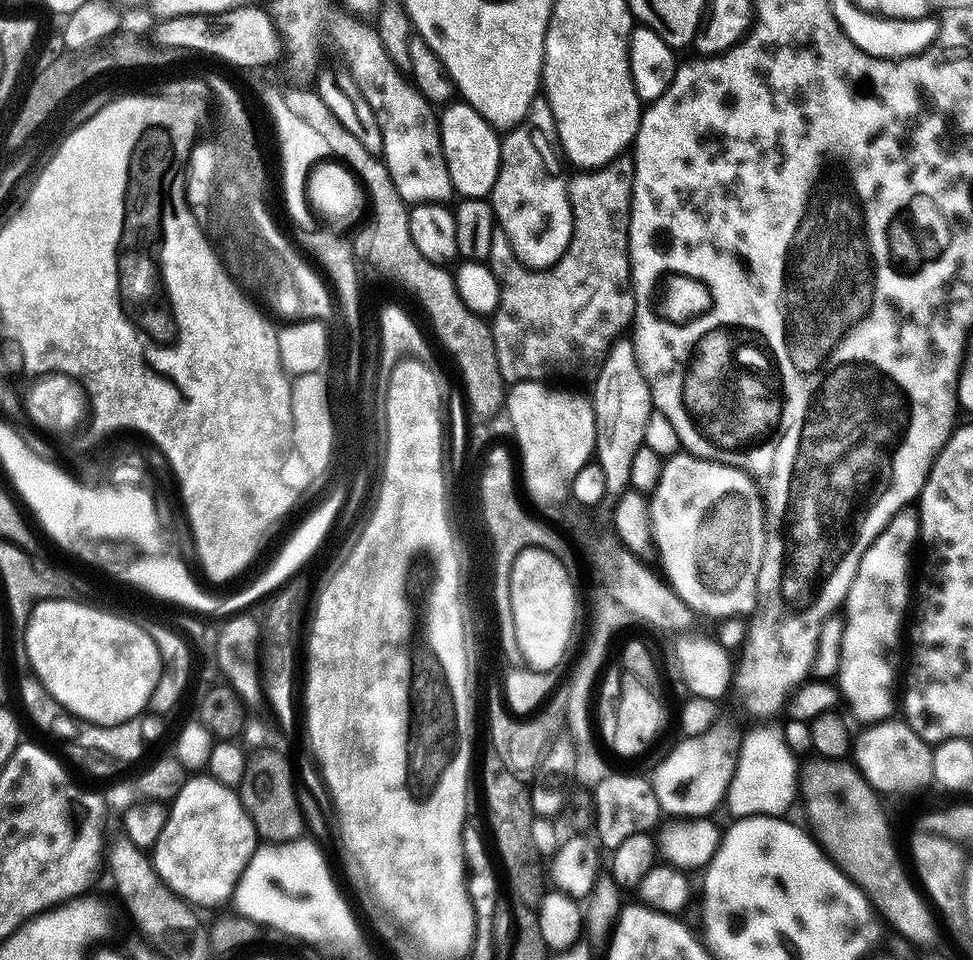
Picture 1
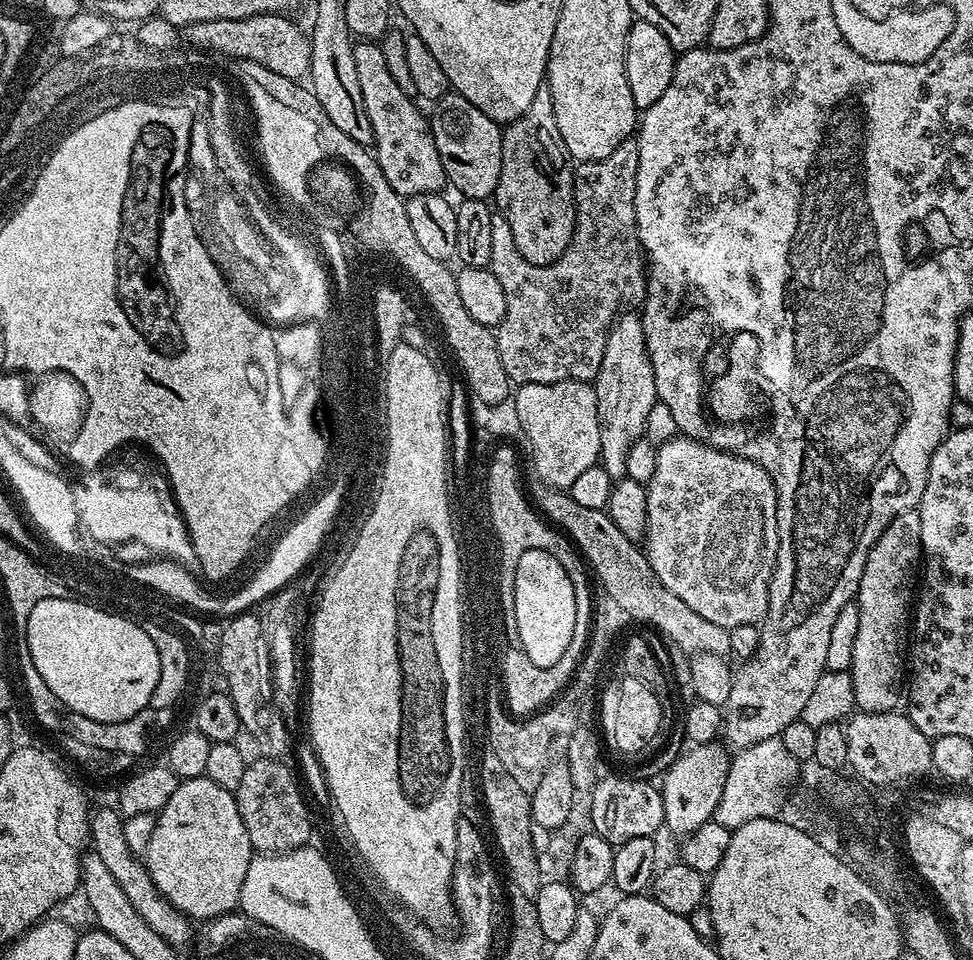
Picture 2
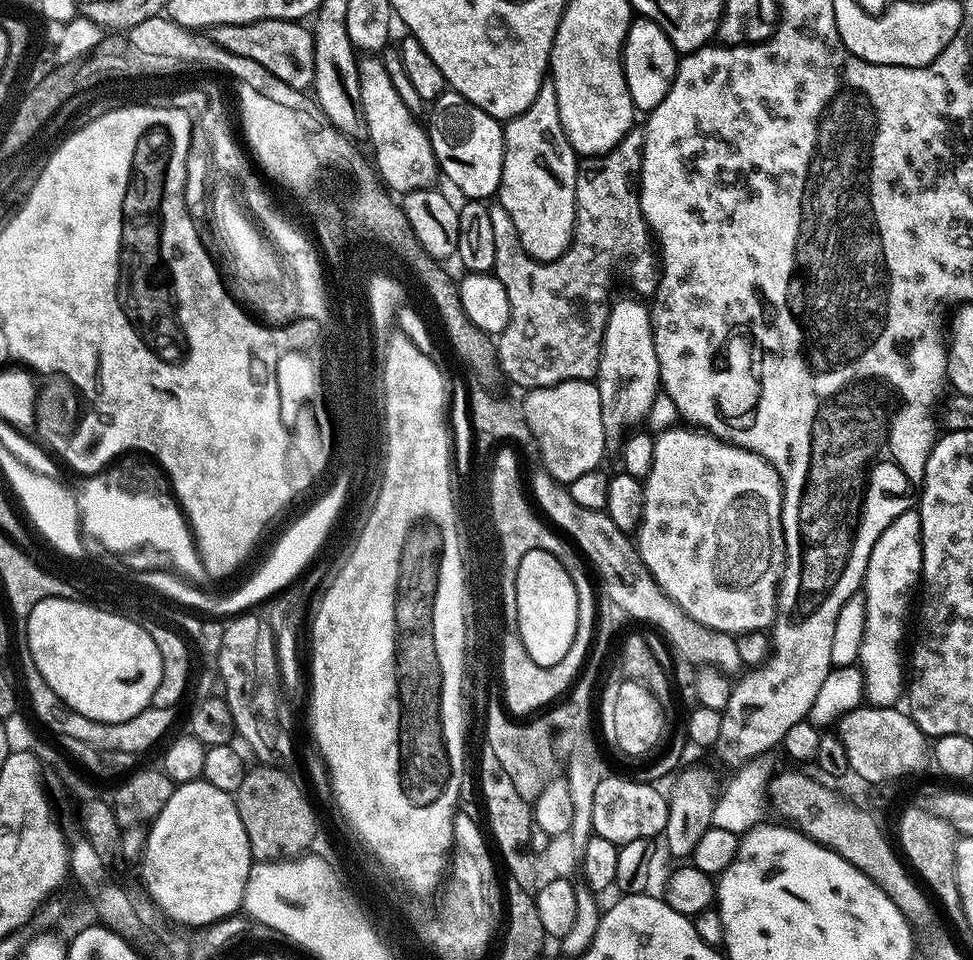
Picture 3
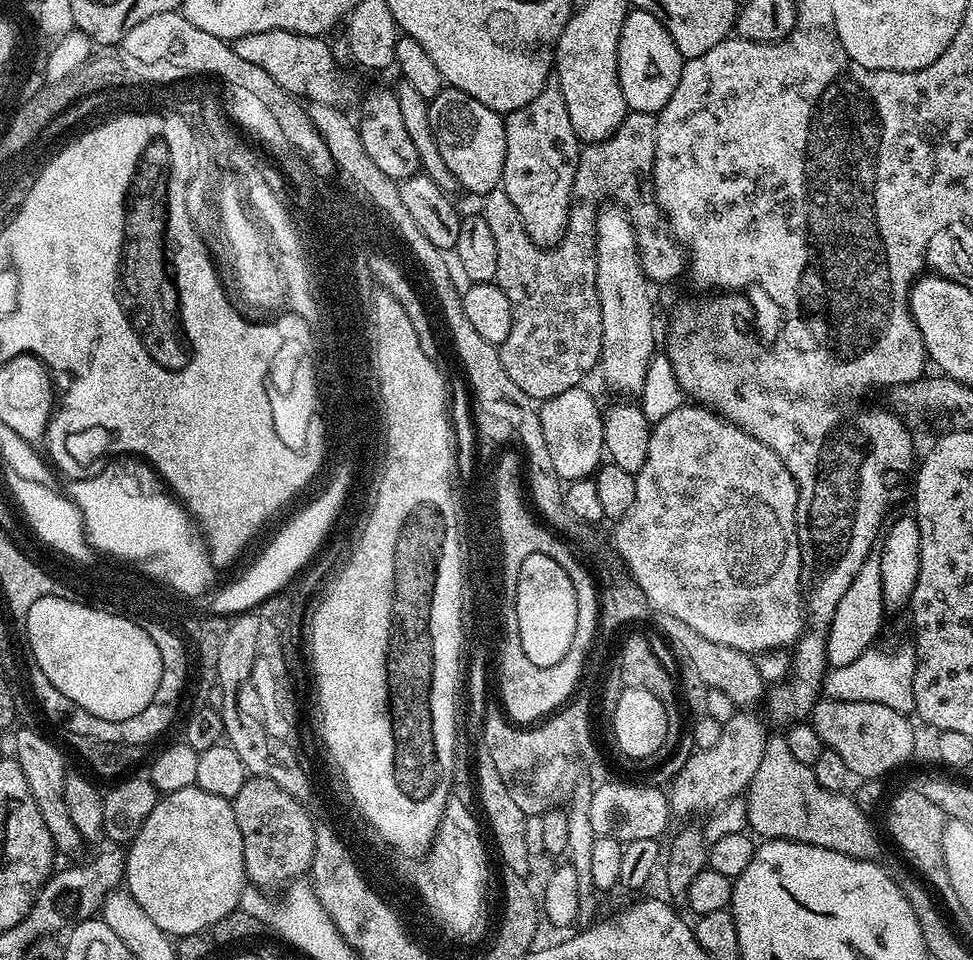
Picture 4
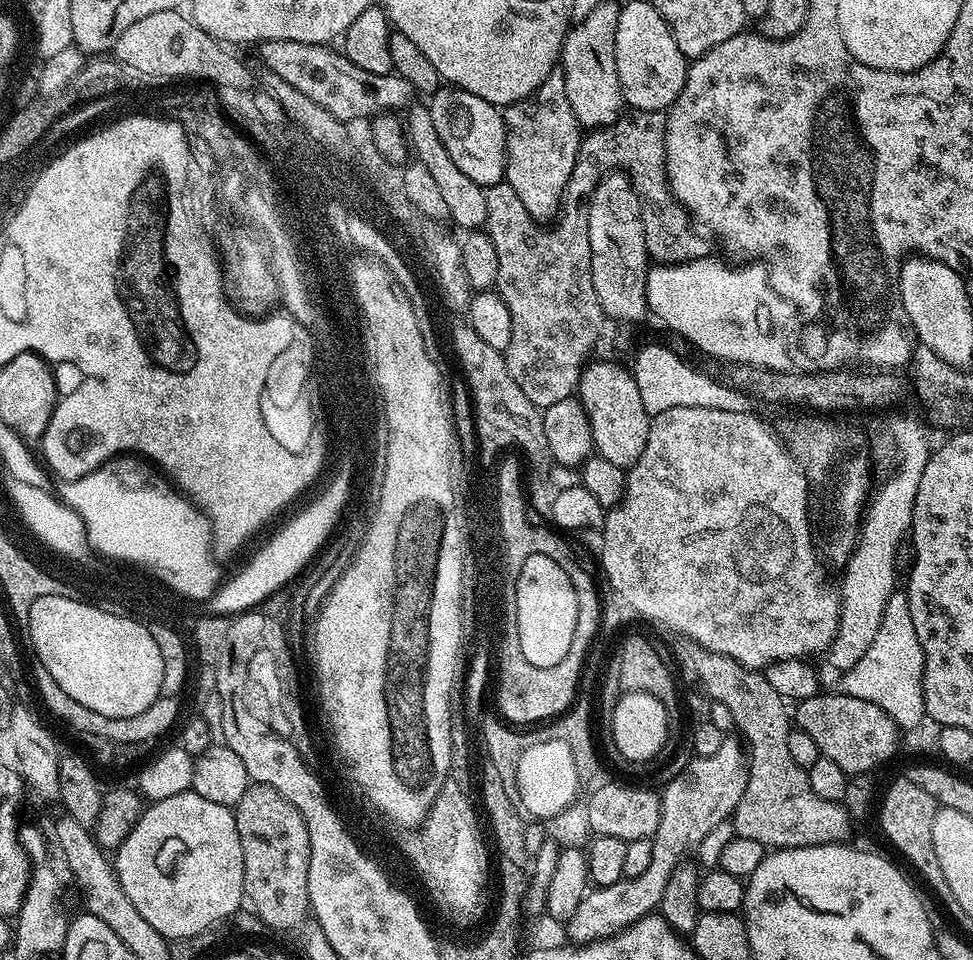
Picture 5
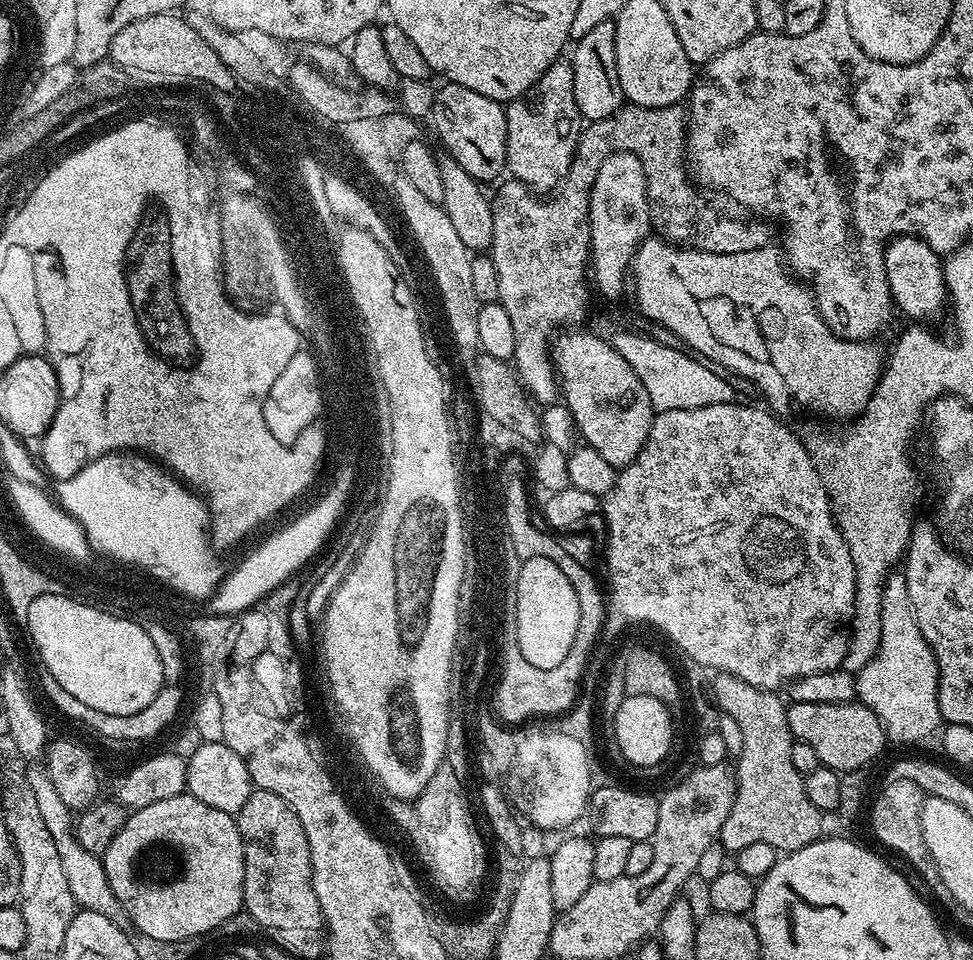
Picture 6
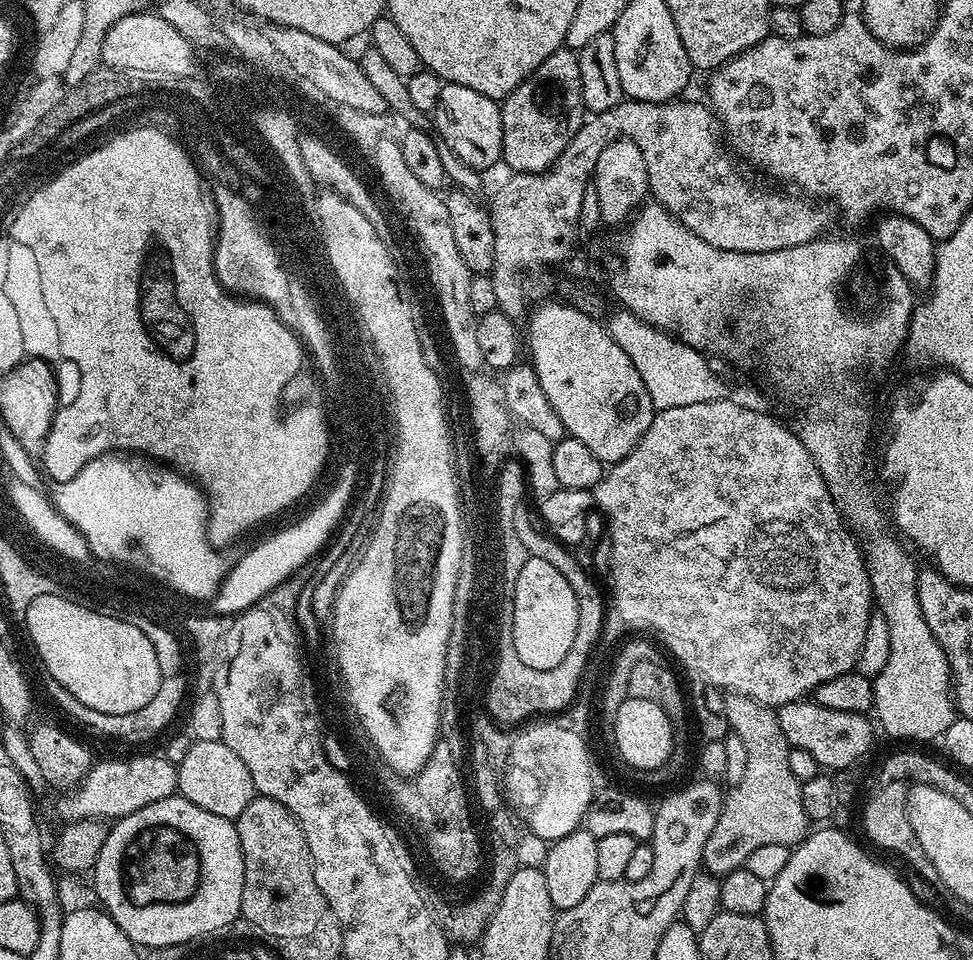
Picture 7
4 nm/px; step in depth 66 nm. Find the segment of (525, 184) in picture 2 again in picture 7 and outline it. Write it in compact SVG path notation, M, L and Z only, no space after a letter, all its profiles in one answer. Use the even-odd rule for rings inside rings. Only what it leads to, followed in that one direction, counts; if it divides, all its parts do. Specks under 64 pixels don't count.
M565 46L538 70L534 70L500 104L502 114L502 160L517 172L546 172L570 146L570 138L584 125L586 109L582 98L582 70L579 55Z

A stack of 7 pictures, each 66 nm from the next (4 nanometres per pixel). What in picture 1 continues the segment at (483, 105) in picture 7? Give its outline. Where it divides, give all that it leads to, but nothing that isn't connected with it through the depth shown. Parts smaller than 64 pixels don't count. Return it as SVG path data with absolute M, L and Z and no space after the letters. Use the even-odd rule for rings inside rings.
M452 102L439 113L438 123L442 150L446 158L446 170L450 170L450 182L457 197L479 200L491 193L500 169L500 141L497 129L491 128L474 110L463 102Z

